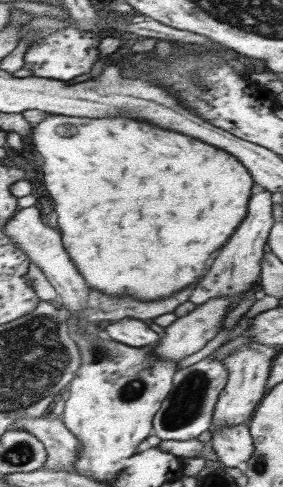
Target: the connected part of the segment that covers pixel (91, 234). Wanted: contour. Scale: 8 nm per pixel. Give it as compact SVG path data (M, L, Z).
M52 114L45 117L43 121L39 121L37 126L32 129L31 143L43 159L43 163L41 163L43 183L54 203L54 210L57 214L56 224L59 228L58 233L61 235L63 249L76 265L77 271L83 276L88 287L95 288L108 296L123 297L123 295L127 295L127 297L135 297L139 301L155 301L155 299L163 299L163 297L183 289L185 285L195 281L197 275L207 271L207 259L211 257L211 253L215 253L229 239L229 235L233 235L233 231L245 217L246 205L254 187L251 174L235 157L231 157L229 153L225 153L221 149L215 149L213 145L207 145L193 137L181 135L177 131L157 129L145 121L127 119L127 117L89 119Z

